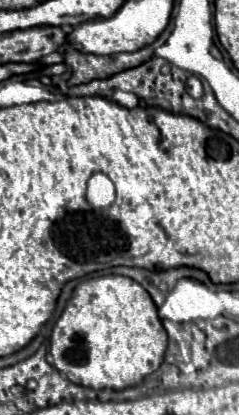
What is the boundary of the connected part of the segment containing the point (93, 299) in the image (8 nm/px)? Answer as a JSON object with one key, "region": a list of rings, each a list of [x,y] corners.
{"region":[[[98,276],[80,282],[50,334],[54,366],[74,384],[122,390],[158,370],[166,350],[166,330],[150,294],[132,278]]]}

